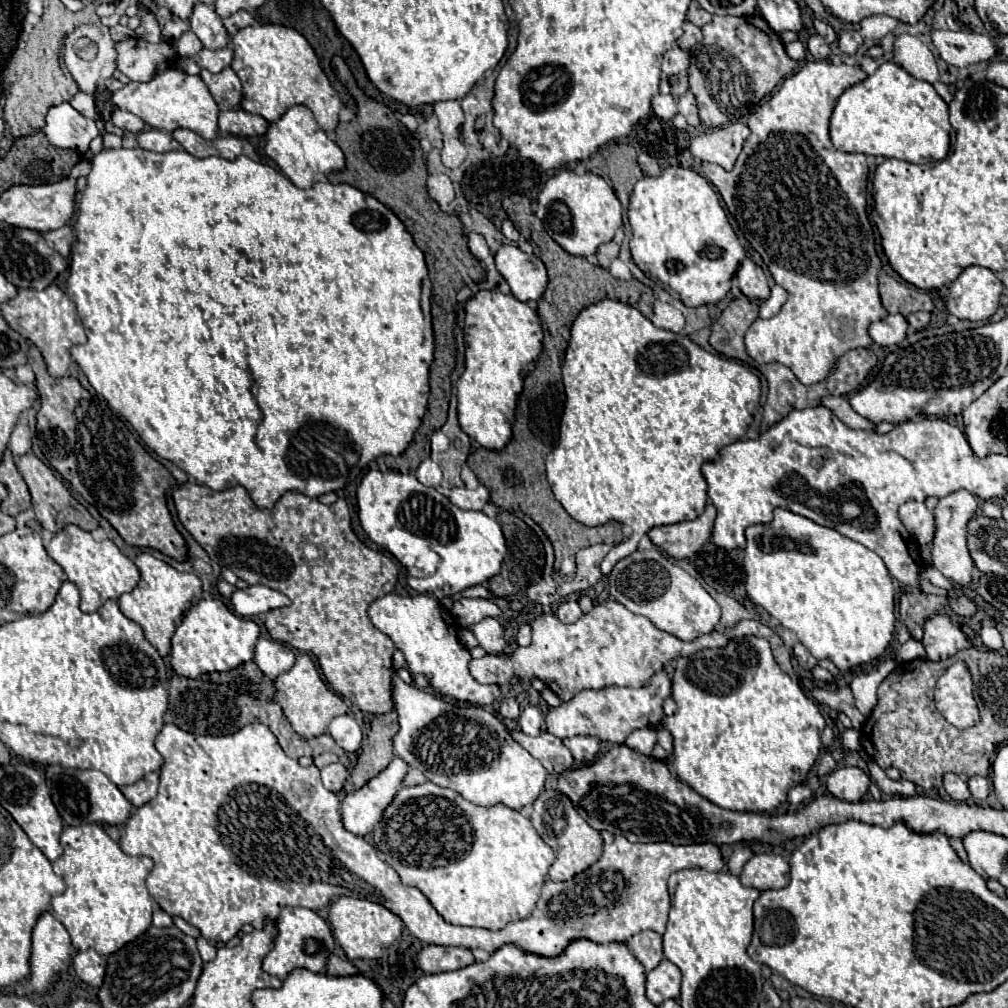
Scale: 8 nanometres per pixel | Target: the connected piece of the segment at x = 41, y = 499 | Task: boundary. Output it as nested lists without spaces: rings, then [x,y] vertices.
[[[32,452],[20,456],[20,460],[16,462],[16,466],[18,466],[18,472],[22,474],[22,478],[24,478],[24,482],[28,484],[28,490],[30,490],[30,494],[32,494],[32,508],[34,508],[36,520],[38,520],[46,530],[50,530],[50,532],[60,532],[60,530],[62,530],[64,526],[68,526],[68,524],[76,524],[76,526],[80,526],[80,528],[86,530],[86,532],[92,532],[92,530],[98,528],[98,522],[90,516],[90,512],[70,496],[70,492],[68,492],[68,490],[64,488],[64,484],[54,476],[54,472],[52,472],[44,462],[40,462]]]

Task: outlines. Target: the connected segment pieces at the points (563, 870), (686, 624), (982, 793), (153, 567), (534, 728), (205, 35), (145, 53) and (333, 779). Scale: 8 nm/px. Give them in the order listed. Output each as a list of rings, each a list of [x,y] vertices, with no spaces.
[[[556,788],[544,790],[538,800],[534,802],[534,810],[530,816],[534,828],[538,830],[540,838],[552,846],[552,850],[556,852],[556,860],[550,866],[550,880],[554,882],[562,882],[562,880],[570,880],[576,874],[584,872],[588,866],[592,866],[600,854],[602,854],[602,836],[598,830],[594,830],[576,810],[574,804],[570,802],[570,798],[566,798],[566,794],[562,794]]]
[[[658,548],[636,550],[622,558],[608,574],[610,594],[630,612],[646,616],[660,630],[680,638],[694,640],[714,630],[720,620],[720,606],[686,570],[668,560]]]
[[[972,776],[972,778],[968,780],[968,788],[970,788],[974,800],[986,800],[988,794],[990,794],[988,780],[982,778],[982,776]]]
[[[150,552],[138,554],[134,564],[138,566],[142,578],[130,594],[122,594],[118,598],[118,606],[126,618],[134,620],[142,628],[146,640],[158,650],[158,654],[166,658],[170,654],[170,638],[176,630],[176,624],[180,626],[184,612],[202,598],[200,578],[190,572],[174,570],[166,562],[154,558]]]
[[[526,706],[526,708],[522,708],[518,722],[520,722],[520,728],[522,728],[524,734],[528,734],[528,736],[538,736],[538,734],[542,732],[544,718],[542,718],[542,714],[540,714],[538,708]]]
[[[194,4],[190,28],[200,38],[202,46],[208,50],[218,50],[228,44],[228,32],[222,26],[222,18],[216,14],[212,4]]]
[[[126,38],[116,42],[116,68],[134,82],[148,82],[154,72],[166,70],[166,60],[176,58],[176,50],[168,44],[150,44],[142,38]]]
[[[340,762],[338,764],[328,764],[328,766],[322,768],[322,782],[332,792],[340,792],[344,782],[346,782],[346,778],[348,778],[348,770]]]

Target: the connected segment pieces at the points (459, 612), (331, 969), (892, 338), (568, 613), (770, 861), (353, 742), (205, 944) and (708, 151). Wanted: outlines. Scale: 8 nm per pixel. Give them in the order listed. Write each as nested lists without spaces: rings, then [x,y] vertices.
[[[460,598],[452,604],[452,614],[458,618],[460,626],[474,626],[480,620],[500,616],[500,608],[486,598]]]
[[[330,956],[328,958],[328,970],[326,974],[330,976],[338,976],[338,974],[356,974],[356,966],[352,962],[348,962],[346,958],[340,958],[340,956]]]
[[[888,314],[886,318],[872,322],[868,334],[876,344],[892,346],[892,344],[900,344],[906,338],[906,330],[908,330],[908,322],[902,314]]]
[[[566,600],[560,604],[560,608],[556,610],[556,616],[562,620],[562,622],[574,622],[582,616],[582,610],[578,606],[576,600]]]
[[[754,854],[746,862],[740,880],[744,886],[752,886],[760,892],[786,888],[790,882],[790,868],[780,854]]]
[[[342,714],[336,716],[330,726],[328,726],[328,734],[336,740],[338,746],[342,746],[346,752],[356,752],[360,748],[362,742],[362,730],[358,726],[358,722],[350,716],[350,714]]]
[[[198,938],[198,950],[200,950],[200,956],[206,962],[212,962],[214,960],[214,954],[216,954],[216,948],[206,940],[206,938]]]
[[[732,122],[692,138],[690,152],[700,162],[712,162],[724,170],[732,170],[748,136],[750,128],[744,122]]]

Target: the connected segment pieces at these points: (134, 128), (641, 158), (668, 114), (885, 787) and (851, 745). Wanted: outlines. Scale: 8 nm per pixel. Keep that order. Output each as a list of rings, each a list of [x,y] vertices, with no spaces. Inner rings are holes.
[[[114,110],[112,112],[112,124],[118,126],[118,128],[122,128],[122,130],[134,132],[134,134],[138,134],[138,132],[144,130],[144,122],[138,116],[134,116],[130,112],[124,112],[124,110]]]
[[[638,154],[638,164],[640,164],[640,168],[642,168],[642,172],[646,176],[658,176],[662,172],[658,162],[652,156],[648,156],[648,154]]]
[[[658,94],[658,96],[652,98],[652,110],[662,120],[672,120],[674,114],[678,112],[676,110],[676,100],[672,96],[662,96],[662,94]]]
[[[868,760],[867,767],[868,774],[872,774],[872,780],[884,794],[888,796],[914,796],[916,794],[916,786],[910,780],[904,780],[904,778],[890,780],[874,760]]]
[[[852,728],[845,729],[841,733],[841,742],[844,748],[848,748],[851,751],[861,750],[860,733]]]

